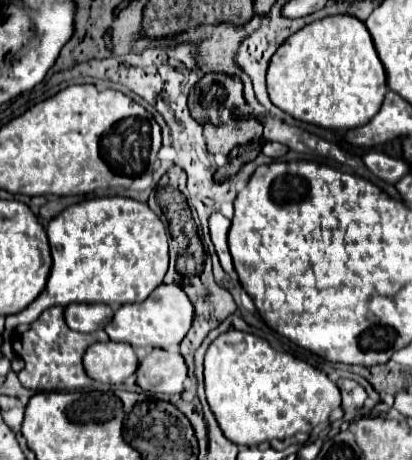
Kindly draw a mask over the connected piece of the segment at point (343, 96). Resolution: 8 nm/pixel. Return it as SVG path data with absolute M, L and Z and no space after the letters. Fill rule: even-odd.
M326 16L278 48L266 84L270 100L292 118L328 130L350 130L376 116L386 94L386 72L364 22L354 16Z

